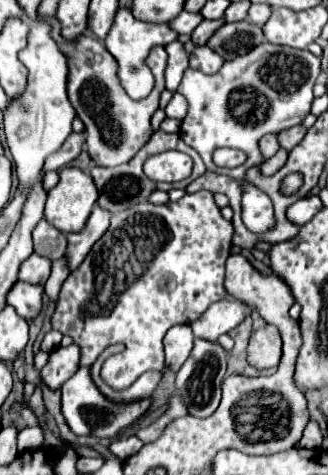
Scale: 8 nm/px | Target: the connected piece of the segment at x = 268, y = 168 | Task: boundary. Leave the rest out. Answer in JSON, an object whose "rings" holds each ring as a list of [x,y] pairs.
{"rings":[[[280,148],[280,152],[278,154],[274,154],[272,158],[268,158],[268,160],[264,160],[262,162],[262,172],[264,174],[274,174],[274,172],[278,172],[284,164],[286,164],[286,160],[288,160],[288,150],[284,150],[284,148]]]}

